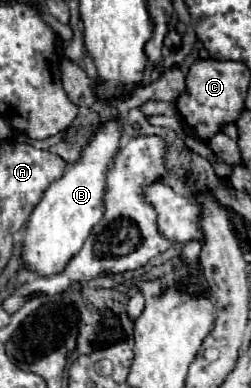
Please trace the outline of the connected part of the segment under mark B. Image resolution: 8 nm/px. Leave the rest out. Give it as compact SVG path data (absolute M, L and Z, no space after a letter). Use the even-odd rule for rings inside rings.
M109 119L95 131L81 157L69 167L61 179L53 181L45 191L39 205L33 209L27 235L23 239L23 261L29 269L39 271L43 277L61 273L69 259L81 249L91 229L105 215L105 193L107 193L107 171L121 151L121 125L117 119Z

